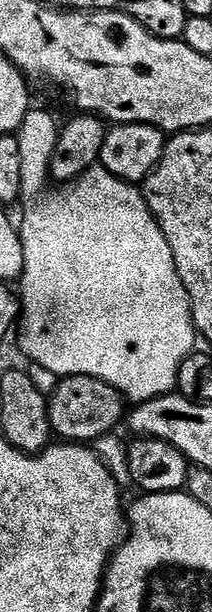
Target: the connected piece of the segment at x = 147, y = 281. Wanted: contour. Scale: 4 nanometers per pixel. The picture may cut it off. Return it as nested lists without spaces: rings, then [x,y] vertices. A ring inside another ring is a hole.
[[[38,107],[31,108],[30,112],[27,113],[24,123],[19,127],[16,134],[18,142],[20,143],[20,183],[22,184],[22,197],[25,200],[34,201],[26,209],[26,214],[23,215],[22,221],[20,217],[20,234],[23,241],[24,247],[24,269],[20,278],[20,320],[16,325],[16,333],[18,329],[18,341],[22,344],[22,349],[31,358],[29,359],[33,364],[39,365],[40,367],[48,367],[48,371],[52,371],[59,379],[63,377],[79,377],[80,375],[88,375],[92,379],[100,379],[104,383],[108,383],[114,390],[122,394],[123,398],[130,403],[141,403],[144,401],[151,401],[157,397],[165,397],[173,394],[178,388],[178,372],[180,371],[180,363],[190,353],[195,352],[196,345],[196,330],[194,328],[194,320],[192,319],[192,311],[190,310],[190,296],[188,291],[184,287],[184,283],[180,279],[180,275],[176,271],[176,259],[172,259],[172,247],[168,247],[168,239],[164,239],[164,231],[160,231],[160,227],[156,223],[156,219],[152,215],[152,211],[148,207],[145,197],[142,195],[141,188],[137,184],[129,181],[122,181],[116,175],[112,175],[101,167],[95,167],[84,171],[84,175],[80,175],[76,180],[69,183],[63,184],[55,193],[46,193],[42,197],[42,192],[45,191],[46,185],[48,186],[48,178],[50,176],[50,160],[52,159],[52,151],[56,147],[56,139],[58,138],[58,130],[60,128],[59,122],[54,122],[54,117],[50,113],[45,113],[44,110],[38,109]]]

